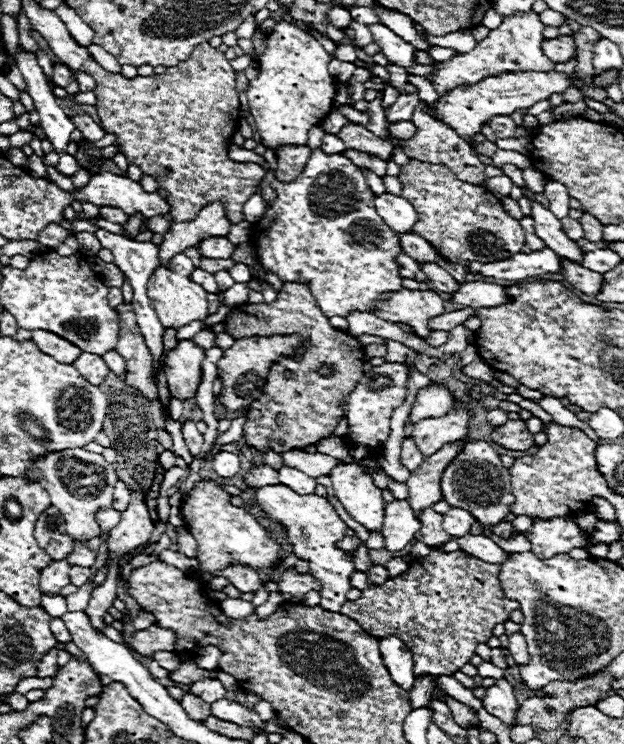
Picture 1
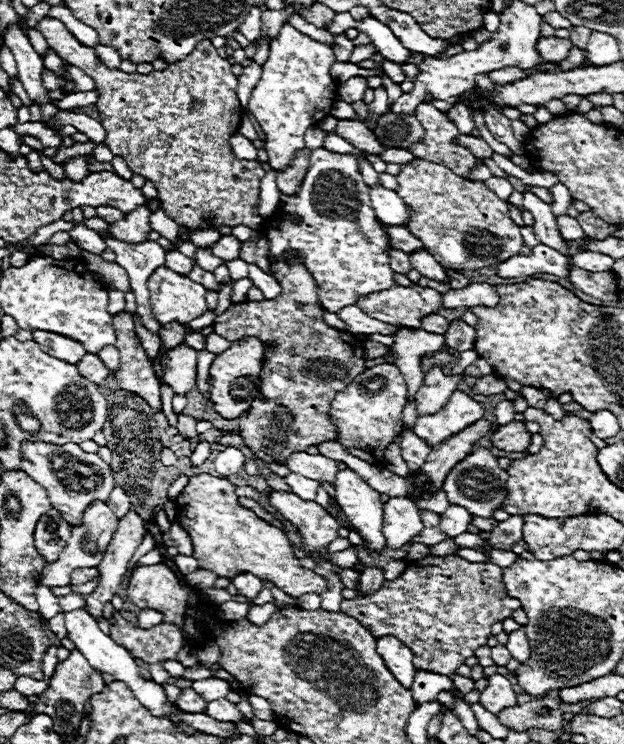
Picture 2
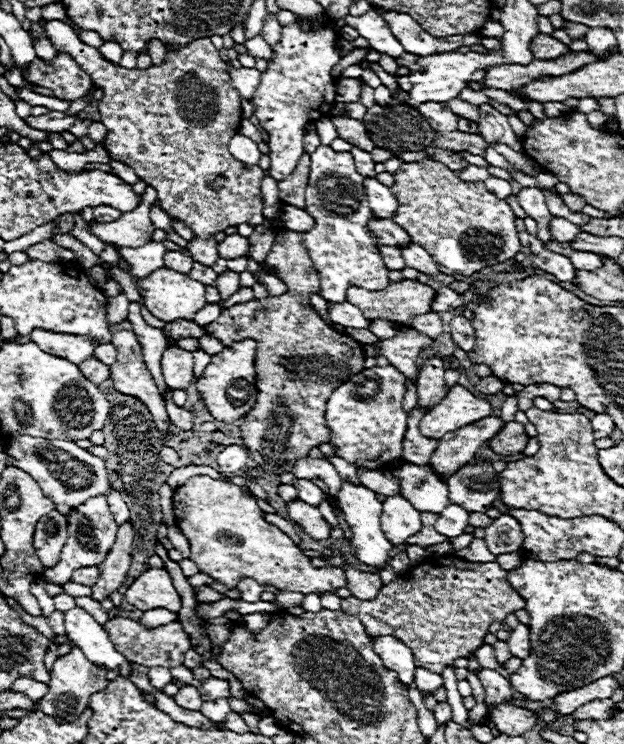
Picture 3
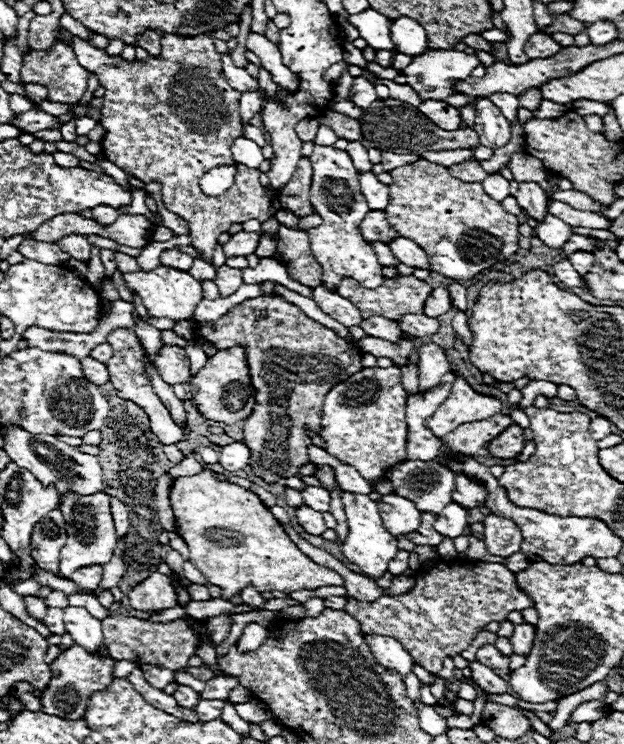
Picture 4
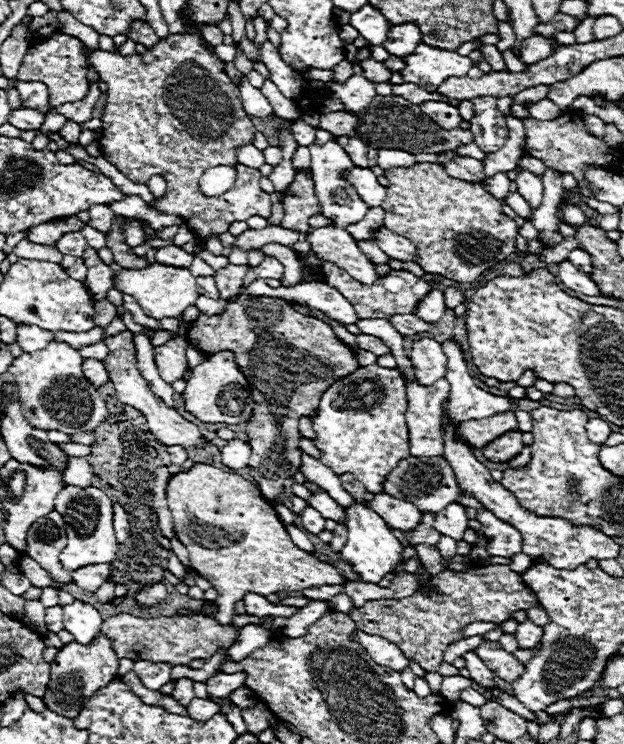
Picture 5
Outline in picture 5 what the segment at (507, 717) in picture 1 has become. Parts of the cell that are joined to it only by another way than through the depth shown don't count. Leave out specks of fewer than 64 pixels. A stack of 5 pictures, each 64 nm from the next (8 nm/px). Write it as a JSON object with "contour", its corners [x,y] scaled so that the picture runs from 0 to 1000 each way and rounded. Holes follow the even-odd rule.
{"contour":[[[747,876],[744,879],[747,887],[747,898],[753,903],[753,911],[763,914],[766,919],[779,922],[779,925],[792,925],[792,903],[763,882],[763,876]]]}

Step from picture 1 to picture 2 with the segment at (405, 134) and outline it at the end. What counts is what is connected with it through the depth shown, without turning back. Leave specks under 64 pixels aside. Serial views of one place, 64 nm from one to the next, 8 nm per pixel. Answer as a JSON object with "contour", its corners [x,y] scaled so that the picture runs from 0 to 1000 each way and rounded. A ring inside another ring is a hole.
{"contour":[[[619,151],[609,159],[599,180],[622,199],[657,199],[663,191],[676,188],[679,172],[663,156],[635,156]]]}

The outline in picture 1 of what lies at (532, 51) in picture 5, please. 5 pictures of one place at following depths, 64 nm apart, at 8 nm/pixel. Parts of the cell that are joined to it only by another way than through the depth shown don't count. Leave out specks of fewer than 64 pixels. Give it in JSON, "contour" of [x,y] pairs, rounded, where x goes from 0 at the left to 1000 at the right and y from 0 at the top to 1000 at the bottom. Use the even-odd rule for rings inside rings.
{"contour":[[[897,48],[888,54],[872,54],[869,65],[872,65],[872,73],[885,83],[910,83],[923,75],[923,59],[920,59],[917,48]]]}

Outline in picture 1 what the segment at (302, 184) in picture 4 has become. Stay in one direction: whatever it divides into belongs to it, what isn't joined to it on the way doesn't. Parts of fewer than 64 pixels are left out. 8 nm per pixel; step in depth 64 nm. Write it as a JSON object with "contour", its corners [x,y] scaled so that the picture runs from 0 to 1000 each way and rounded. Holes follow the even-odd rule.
{"contour":[[[452,196],[446,199],[442,210],[446,210],[446,231],[442,239],[446,242],[471,242],[490,223],[494,212],[497,212],[500,202],[494,196]]]}

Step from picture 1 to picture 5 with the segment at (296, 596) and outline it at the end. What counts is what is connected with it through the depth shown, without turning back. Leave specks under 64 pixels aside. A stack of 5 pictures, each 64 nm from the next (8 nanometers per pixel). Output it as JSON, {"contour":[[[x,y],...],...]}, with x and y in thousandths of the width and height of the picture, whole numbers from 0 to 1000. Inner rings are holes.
{"contour":[[[314,624],[304,634],[288,634],[272,642],[266,656],[266,669],[269,669],[269,683],[276,688],[282,723],[304,742],[304,761],[317,772],[324,772],[353,798],[353,804],[346,806],[349,825],[343,831],[349,831],[356,841],[372,839],[375,809],[388,806],[394,796],[420,801],[439,796],[465,798],[465,796],[481,796],[487,790],[506,790],[522,785],[532,788],[551,782],[551,777],[542,772],[535,761],[506,753],[465,726],[455,704],[446,699],[439,683],[420,669],[417,659],[381,637],[362,637],[337,624]]]}

